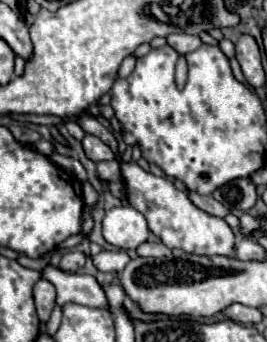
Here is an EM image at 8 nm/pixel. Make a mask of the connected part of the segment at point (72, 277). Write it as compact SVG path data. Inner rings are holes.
M48 265L46 269L42 269L42 277L52 281L52 285L56 287L58 305L78 303L78 305L88 305L94 309L108 309L106 293L92 275L64 273L58 267Z

